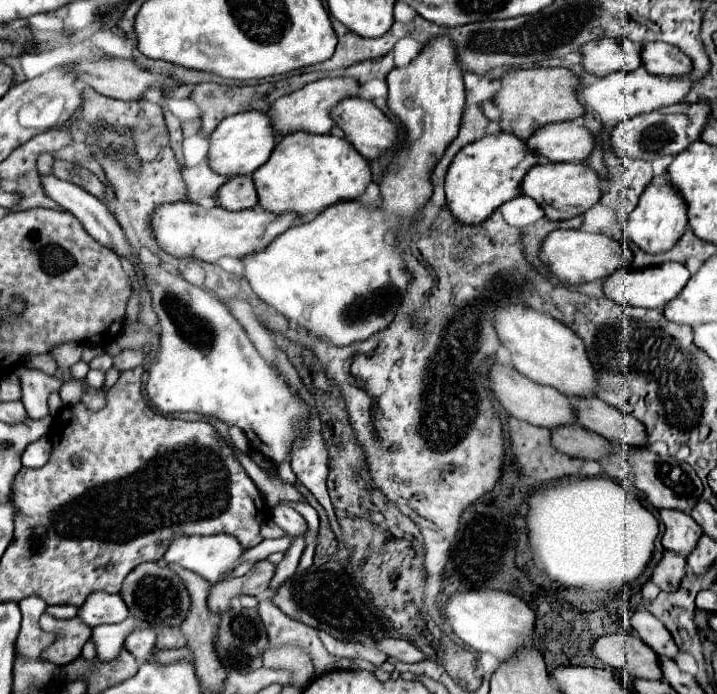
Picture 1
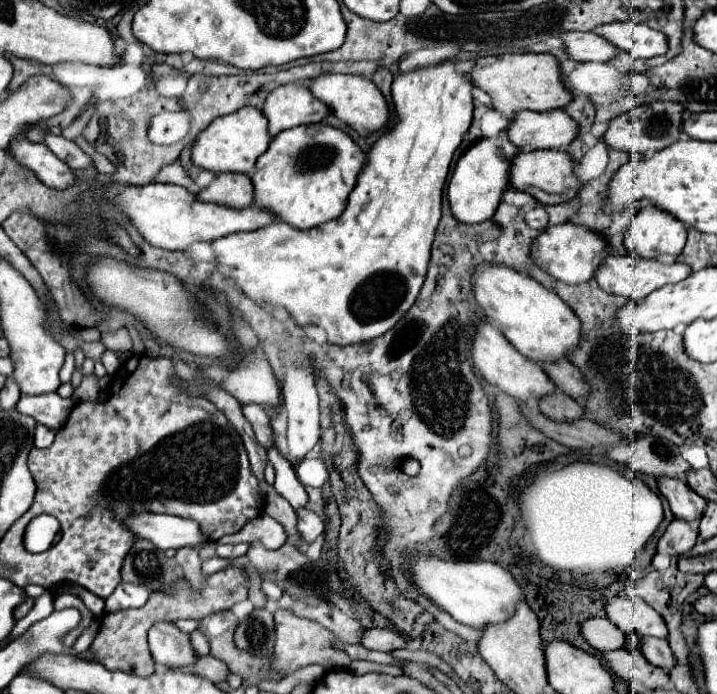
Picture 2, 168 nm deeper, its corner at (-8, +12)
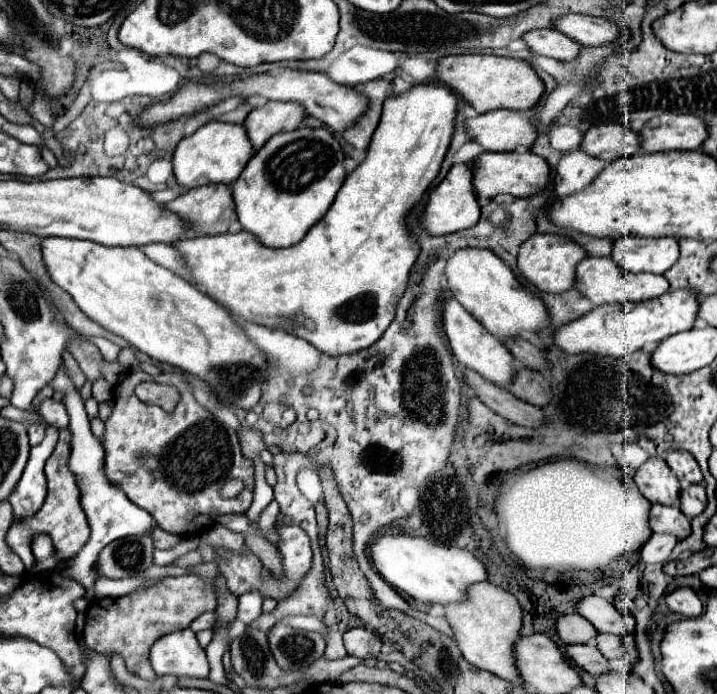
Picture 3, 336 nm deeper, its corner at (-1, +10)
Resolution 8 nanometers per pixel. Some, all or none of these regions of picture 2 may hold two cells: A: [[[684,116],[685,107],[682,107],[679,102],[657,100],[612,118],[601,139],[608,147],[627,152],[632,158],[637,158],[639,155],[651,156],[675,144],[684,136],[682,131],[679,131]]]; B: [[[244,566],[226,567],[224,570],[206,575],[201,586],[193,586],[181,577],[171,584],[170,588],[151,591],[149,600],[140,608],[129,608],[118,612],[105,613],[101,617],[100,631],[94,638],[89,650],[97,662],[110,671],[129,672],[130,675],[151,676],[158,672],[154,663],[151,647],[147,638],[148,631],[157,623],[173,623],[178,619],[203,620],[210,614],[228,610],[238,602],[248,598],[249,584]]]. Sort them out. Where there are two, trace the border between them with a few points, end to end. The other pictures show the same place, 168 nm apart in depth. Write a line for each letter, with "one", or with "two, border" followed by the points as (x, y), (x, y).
A: one
B: one

